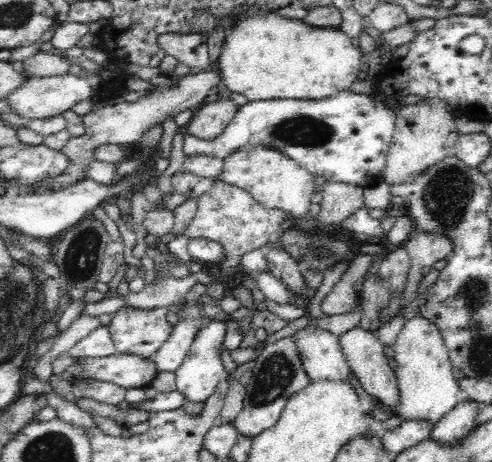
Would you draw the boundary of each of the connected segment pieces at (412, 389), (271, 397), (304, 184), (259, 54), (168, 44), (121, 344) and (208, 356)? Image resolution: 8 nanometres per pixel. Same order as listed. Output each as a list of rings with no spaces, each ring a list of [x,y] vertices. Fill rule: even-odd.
[[[420,313],[413,314],[413,317],[406,321],[402,331],[396,337],[393,349],[395,350],[394,362],[398,364],[395,369],[399,388],[398,415],[403,420],[418,419],[436,424],[461,399],[459,382],[454,378],[454,372],[452,372],[453,364],[448,356],[448,349],[446,349],[444,337],[439,332],[438,326],[429,322],[428,319],[424,319],[424,317],[420,316]]]
[[[287,336],[266,345],[254,363],[251,381],[245,385],[247,395],[244,399],[244,406],[233,422],[238,434],[248,435],[250,438],[274,426],[288,398],[300,392],[311,382],[300,359],[300,351],[298,351],[294,337]]]
[[[246,145],[223,160],[219,181],[246,190],[258,204],[266,209],[280,209],[290,218],[308,215],[311,198],[316,192],[315,177],[280,150],[264,145]]]
[[[252,11],[240,18],[236,26],[232,28],[231,33],[225,38],[226,44],[222,48],[222,54],[218,58],[218,71],[220,71],[221,83],[230,89],[232,92],[244,95],[249,101],[261,101],[261,100],[272,100],[272,99],[310,99],[320,100],[330,98],[330,96],[340,94],[344,90],[350,90],[354,80],[358,79],[358,72],[362,68],[366,68],[362,62],[363,53],[357,46],[355,40],[351,39],[341,29],[336,27],[313,27],[310,26],[302,19],[292,19],[288,17],[282,17],[276,13],[270,13],[268,11]]]
[[[164,33],[158,37],[158,43],[166,55],[175,57],[190,68],[196,67],[201,70],[212,64],[207,42],[206,33]]]
[[[162,307],[119,308],[111,315],[112,321],[108,324],[116,353],[154,359],[173,330],[172,324],[166,319],[166,313],[166,308]]]
[[[212,319],[209,324],[195,336],[190,350],[182,364],[176,369],[177,391],[184,395],[186,402],[205,402],[216,392],[220,381],[227,378],[227,373],[220,359],[220,345],[226,334],[226,323]]]

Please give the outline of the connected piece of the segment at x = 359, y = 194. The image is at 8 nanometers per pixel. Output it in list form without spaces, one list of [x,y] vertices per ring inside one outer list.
[[[326,181],[322,186],[324,198],[319,213],[314,216],[317,224],[341,224],[364,204],[366,188],[352,184]]]

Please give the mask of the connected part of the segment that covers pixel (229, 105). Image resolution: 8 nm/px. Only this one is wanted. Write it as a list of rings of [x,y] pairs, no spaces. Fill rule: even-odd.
[[[218,98],[212,104],[203,104],[198,108],[186,130],[196,138],[212,140],[224,133],[238,110],[239,106],[230,98]]]

